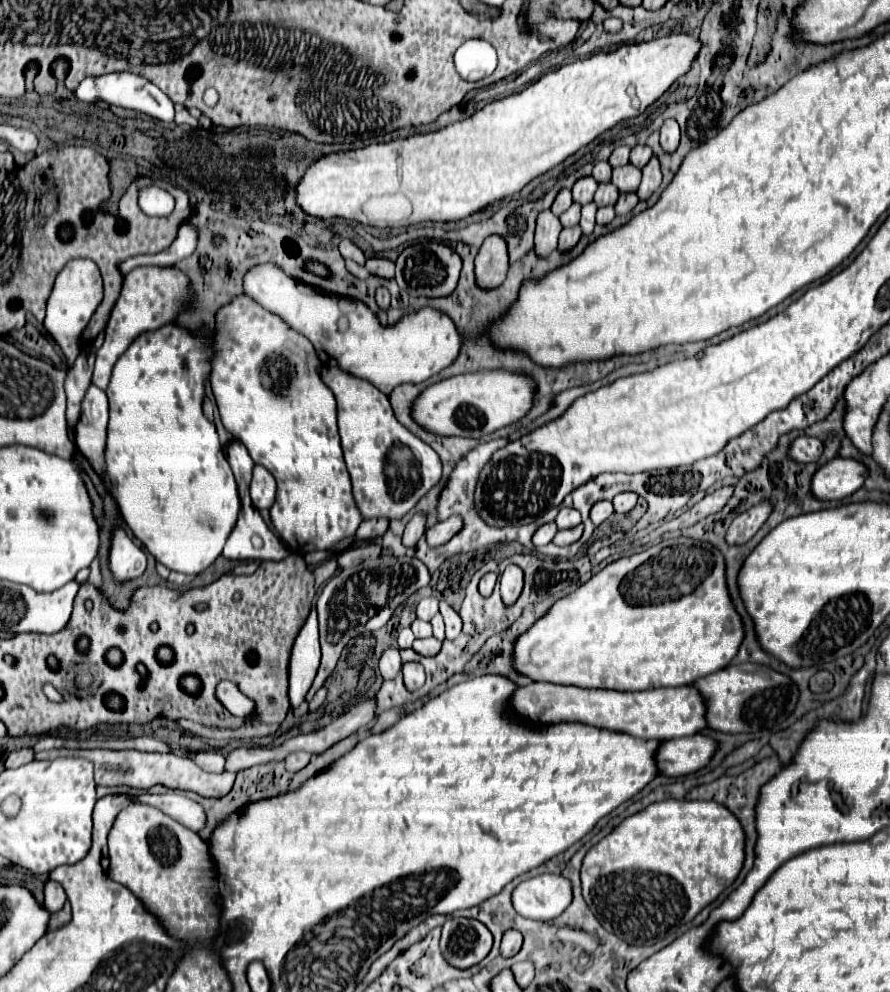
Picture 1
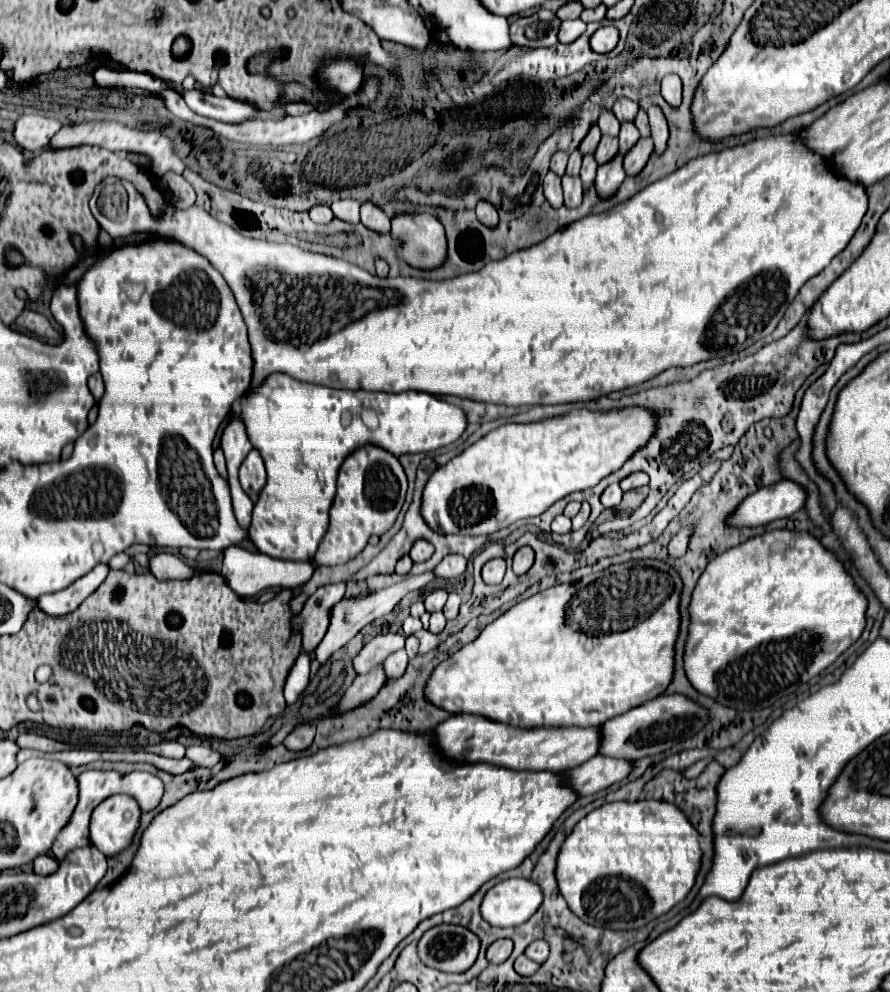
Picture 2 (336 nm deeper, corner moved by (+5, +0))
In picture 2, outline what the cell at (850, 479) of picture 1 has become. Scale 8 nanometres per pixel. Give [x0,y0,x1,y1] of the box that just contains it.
[732,480,808,526]

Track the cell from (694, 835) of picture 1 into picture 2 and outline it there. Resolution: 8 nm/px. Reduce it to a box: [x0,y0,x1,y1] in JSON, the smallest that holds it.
[556,800,702,930]

